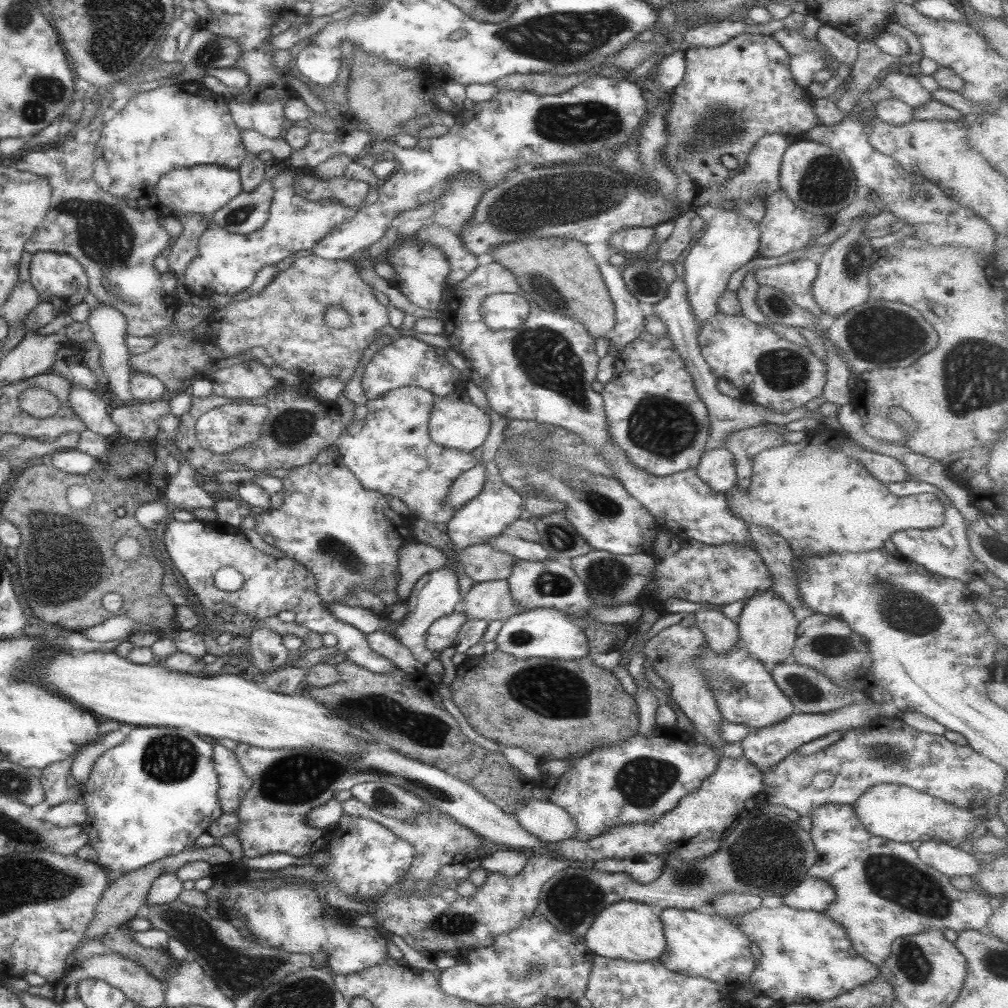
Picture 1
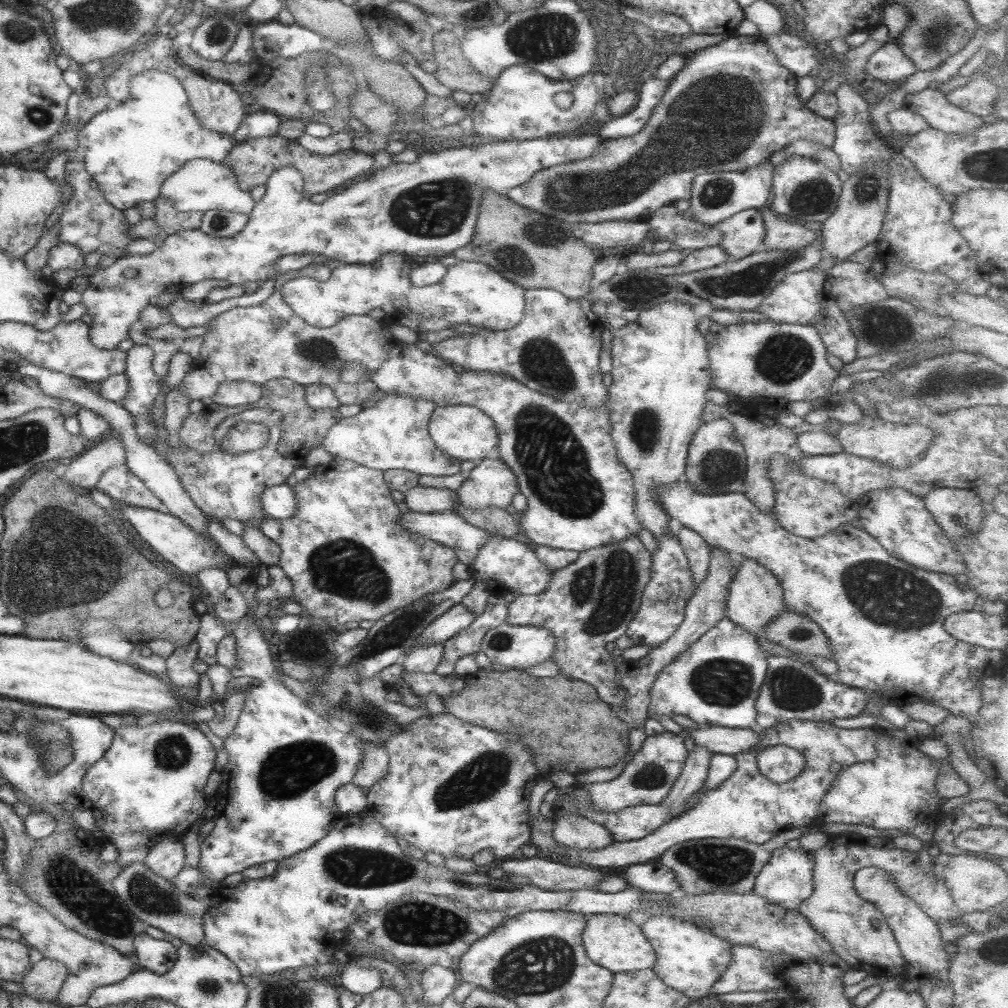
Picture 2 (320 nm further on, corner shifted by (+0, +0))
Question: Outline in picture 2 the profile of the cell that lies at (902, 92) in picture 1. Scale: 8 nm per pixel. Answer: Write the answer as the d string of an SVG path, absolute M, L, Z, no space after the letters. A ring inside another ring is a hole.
M923 89L908 94L903 108L921 116L930 128L951 135L965 135L985 124L981 117L961 110L947 102L938 89Z

